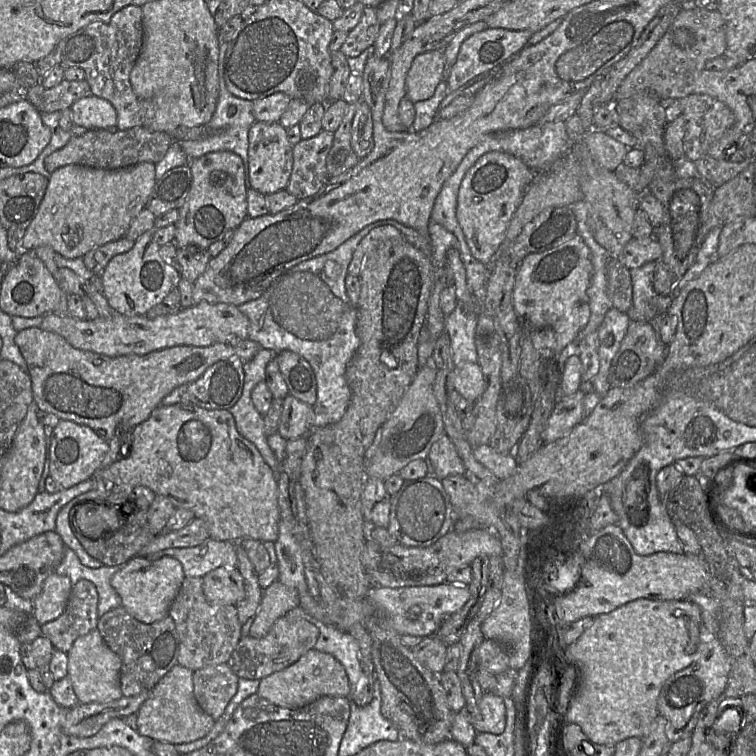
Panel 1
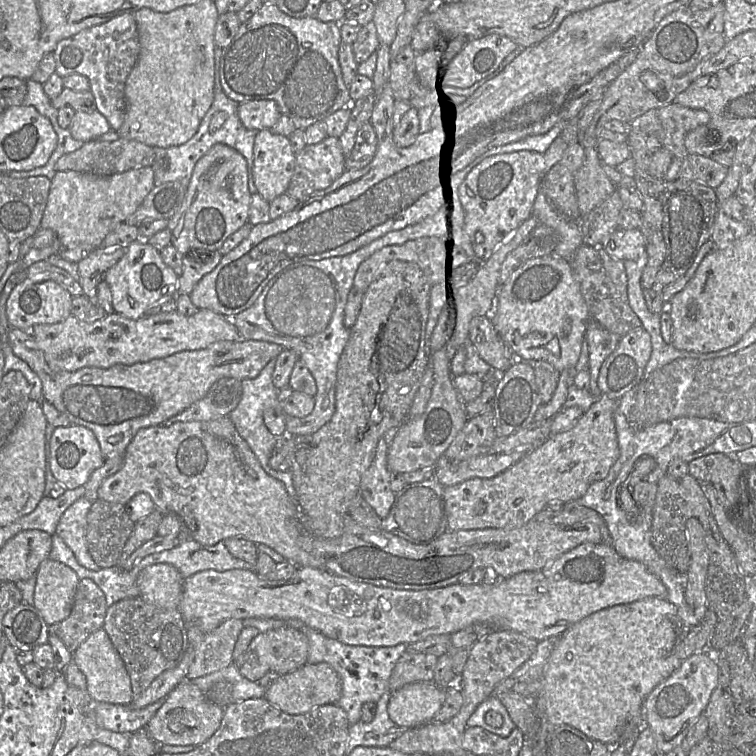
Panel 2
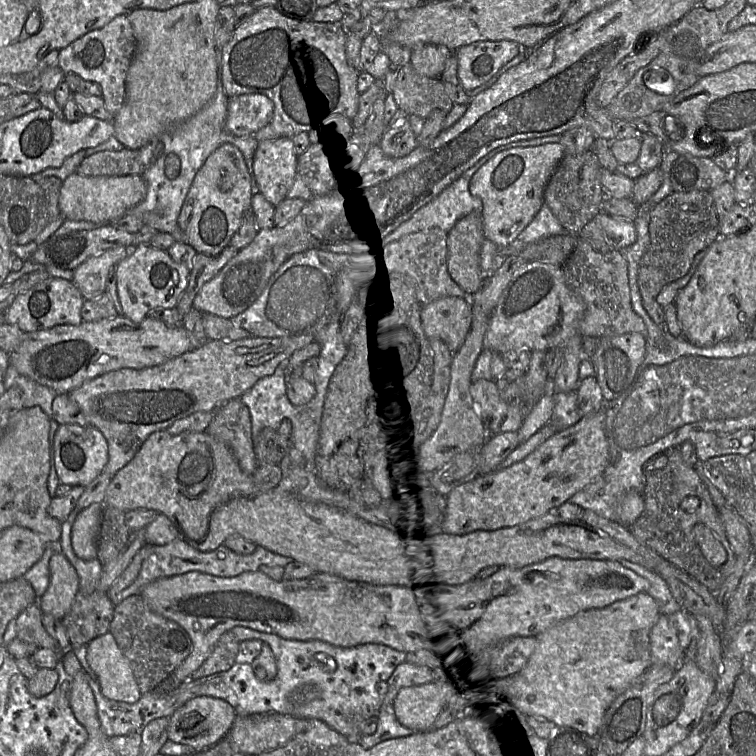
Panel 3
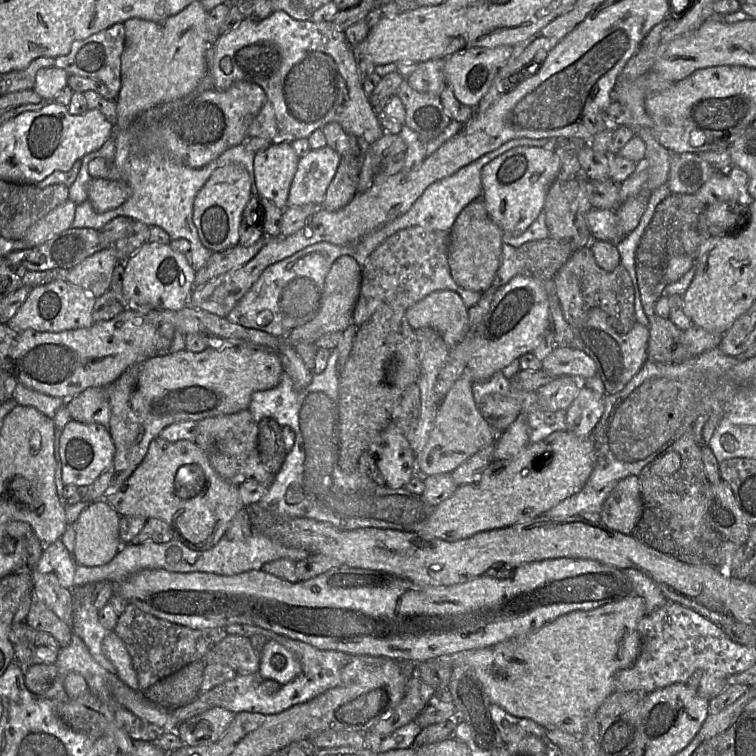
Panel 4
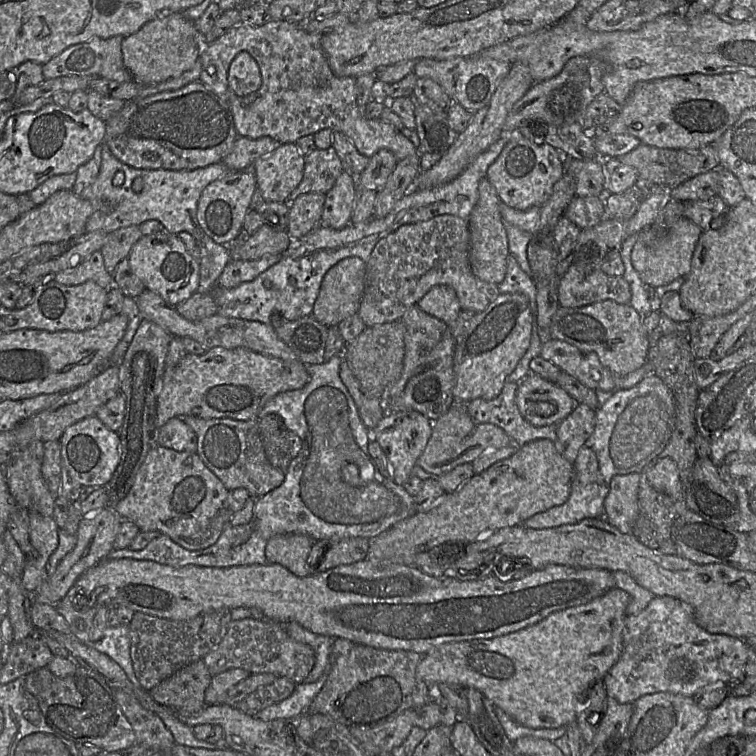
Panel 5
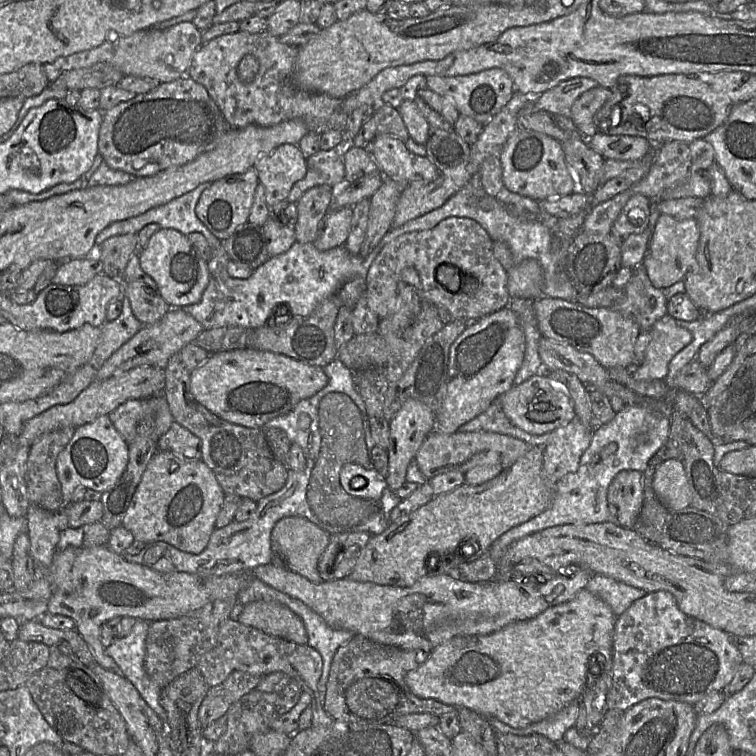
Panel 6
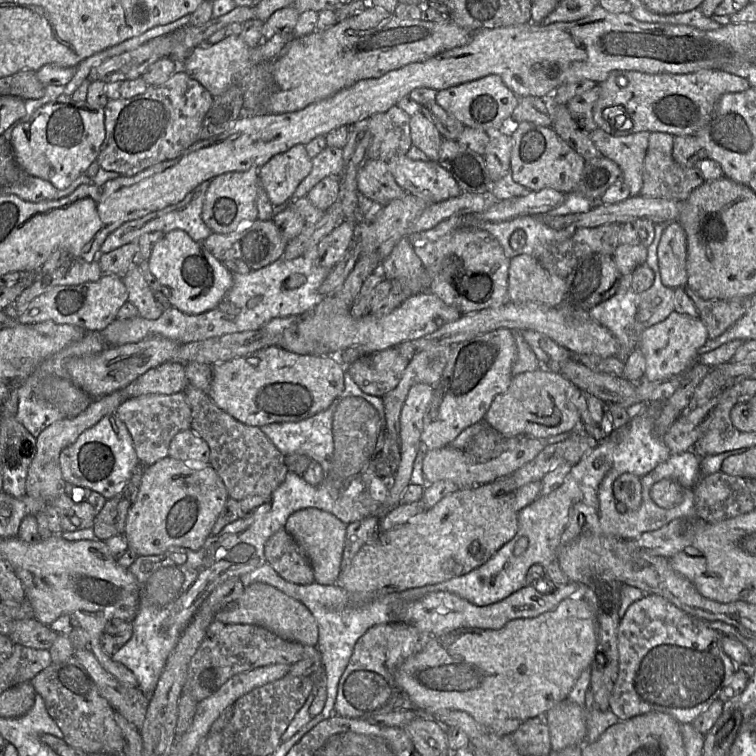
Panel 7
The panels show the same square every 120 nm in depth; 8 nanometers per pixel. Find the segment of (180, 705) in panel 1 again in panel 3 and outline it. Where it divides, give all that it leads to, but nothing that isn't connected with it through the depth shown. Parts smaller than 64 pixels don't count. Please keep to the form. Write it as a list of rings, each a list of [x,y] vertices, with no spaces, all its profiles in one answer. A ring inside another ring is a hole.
[[[198,696],[188,700],[168,717],[168,740],[184,744],[193,751],[202,751],[218,743],[231,730],[237,715],[226,701],[209,696]]]

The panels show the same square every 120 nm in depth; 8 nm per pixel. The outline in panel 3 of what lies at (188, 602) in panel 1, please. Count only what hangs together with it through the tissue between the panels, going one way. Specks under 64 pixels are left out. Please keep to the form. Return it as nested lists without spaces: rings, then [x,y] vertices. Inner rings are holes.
[[[230,631],[223,633],[219,637],[211,654],[191,674],[190,679],[199,679],[228,671],[236,662],[239,645],[240,641]]]

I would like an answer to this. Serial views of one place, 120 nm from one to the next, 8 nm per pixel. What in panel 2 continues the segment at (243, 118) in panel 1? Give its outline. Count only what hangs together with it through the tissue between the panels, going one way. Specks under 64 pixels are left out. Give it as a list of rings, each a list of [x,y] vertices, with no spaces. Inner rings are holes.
[[[220,71],[215,74],[214,101],[205,114],[197,132],[185,143],[170,147],[155,146],[155,160],[151,167],[154,170],[155,186],[169,181],[187,182],[192,176],[193,169],[197,161],[217,143],[223,143],[240,152],[247,161],[247,169],[253,175],[253,147],[256,133],[259,130],[246,128],[238,116],[239,103],[230,99],[223,91],[220,81]],[[168,160],[168,168],[164,168],[164,161]]]

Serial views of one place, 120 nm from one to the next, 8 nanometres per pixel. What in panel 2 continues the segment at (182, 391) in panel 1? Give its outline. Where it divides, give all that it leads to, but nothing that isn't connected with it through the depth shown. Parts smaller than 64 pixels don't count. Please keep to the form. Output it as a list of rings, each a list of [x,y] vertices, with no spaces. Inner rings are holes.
[[[232,377],[221,378],[210,387],[202,399],[161,425],[169,426],[175,422],[209,421],[230,415],[240,402],[241,396],[242,380]]]

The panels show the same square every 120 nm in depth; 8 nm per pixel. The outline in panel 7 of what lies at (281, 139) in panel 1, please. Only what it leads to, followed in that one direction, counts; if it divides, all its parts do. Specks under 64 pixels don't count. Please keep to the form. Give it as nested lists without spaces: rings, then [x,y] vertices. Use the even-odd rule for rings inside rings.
[[[299,144],[274,155],[258,168],[258,176],[271,204],[279,207],[291,201],[311,169],[312,158],[307,154],[305,145]]]

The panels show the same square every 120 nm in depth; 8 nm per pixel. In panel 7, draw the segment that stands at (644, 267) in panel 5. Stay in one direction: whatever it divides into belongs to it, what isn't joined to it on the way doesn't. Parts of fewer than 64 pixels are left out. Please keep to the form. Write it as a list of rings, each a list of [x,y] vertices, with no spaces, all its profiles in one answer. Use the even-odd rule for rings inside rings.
[[[678,221],[665,225],[658,249],[658,265],[662,283],[669,288],[687,284],[687,238]]]

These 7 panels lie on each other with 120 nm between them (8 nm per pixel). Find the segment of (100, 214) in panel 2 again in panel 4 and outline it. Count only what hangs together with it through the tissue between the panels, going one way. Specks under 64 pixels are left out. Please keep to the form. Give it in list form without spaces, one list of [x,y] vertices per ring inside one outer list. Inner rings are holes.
[[[93,178],[87,194],[93,209],[103,213],[122,205],[132,195],[132,188],[125,181]]]

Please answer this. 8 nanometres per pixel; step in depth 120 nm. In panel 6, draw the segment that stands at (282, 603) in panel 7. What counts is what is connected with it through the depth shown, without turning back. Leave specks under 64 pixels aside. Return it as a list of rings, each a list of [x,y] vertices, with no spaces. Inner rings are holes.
[[[258,600],[244,605],[240,623],[297,644],[305,645],[308,635],[302,619],[287,606]]]

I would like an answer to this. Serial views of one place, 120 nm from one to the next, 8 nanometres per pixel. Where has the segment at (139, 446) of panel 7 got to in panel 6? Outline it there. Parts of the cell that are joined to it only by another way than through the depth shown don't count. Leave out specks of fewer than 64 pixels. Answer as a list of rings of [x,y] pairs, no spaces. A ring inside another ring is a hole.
[[[156,395],[144,399],[129,399],[114,409],[109,415],[111,422],[127,443],[137,435],[137,427],[143,418],[150,418],[158,439],[164,435],[174,418],[163,396]]]

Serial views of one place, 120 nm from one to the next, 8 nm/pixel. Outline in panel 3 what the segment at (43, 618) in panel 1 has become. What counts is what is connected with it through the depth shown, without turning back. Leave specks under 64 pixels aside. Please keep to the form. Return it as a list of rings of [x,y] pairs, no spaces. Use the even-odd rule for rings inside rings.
[[[63,552],[53,554],[49,561],[49,571],[50,584],[37,603],[42,613],[62,620],[79,592],[79,577]]]

